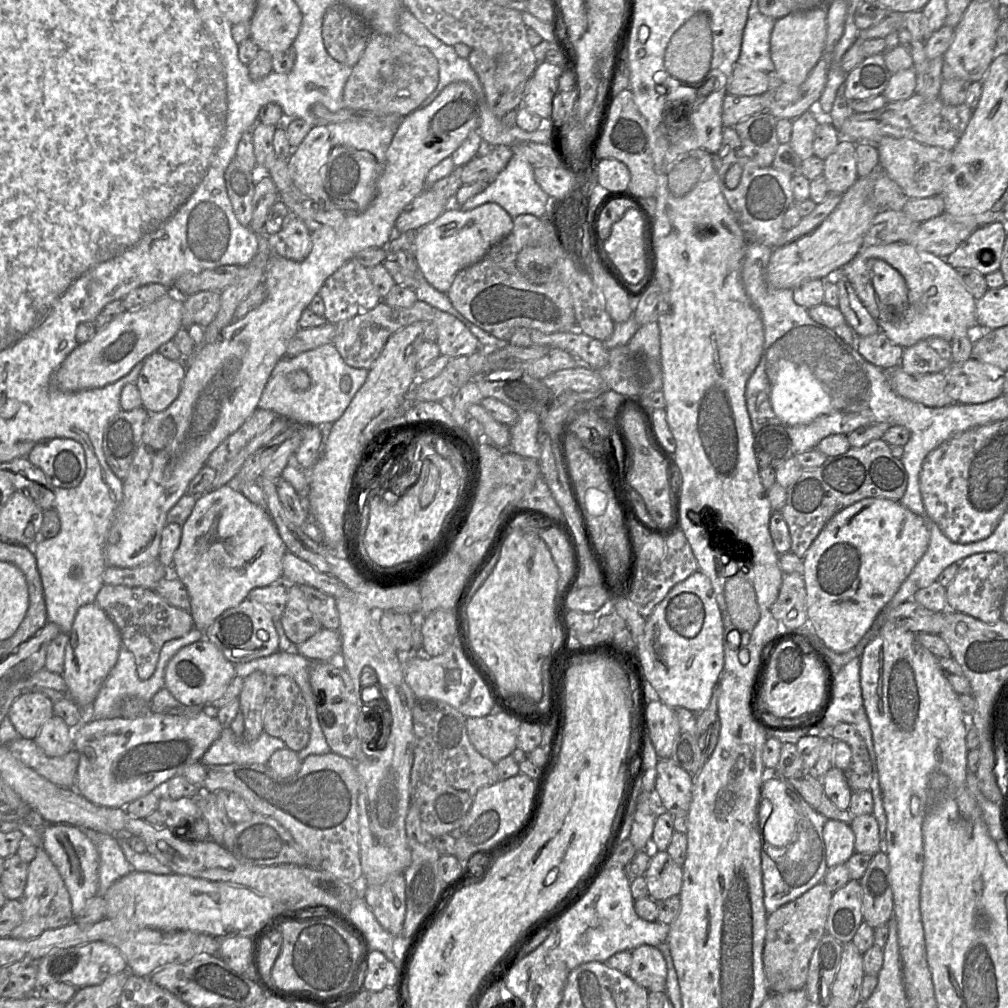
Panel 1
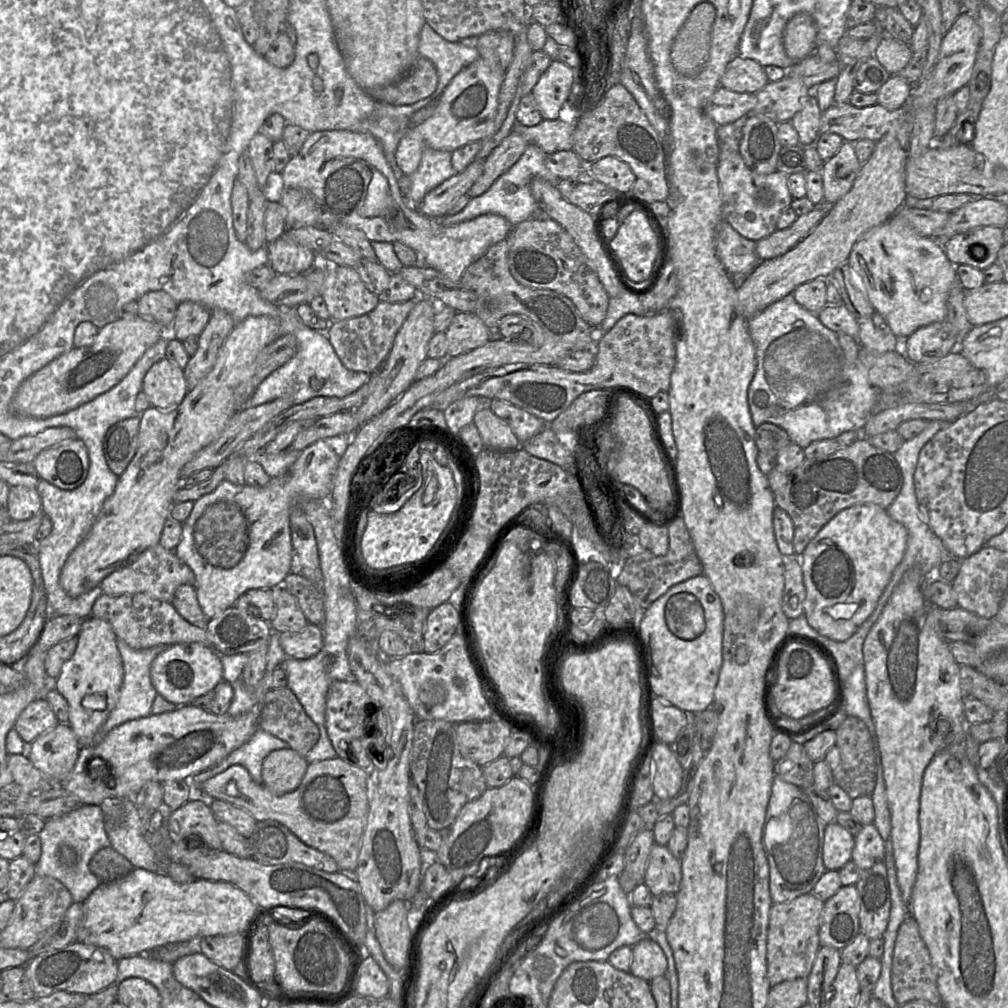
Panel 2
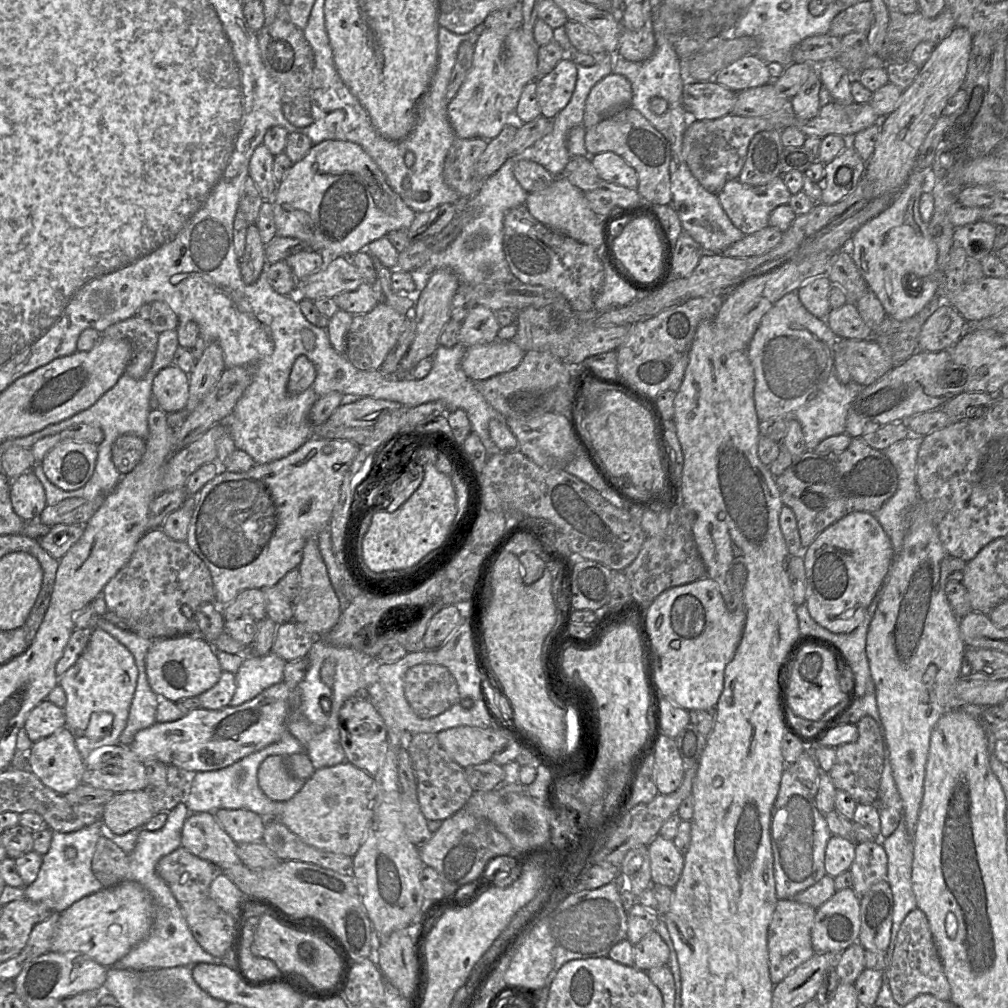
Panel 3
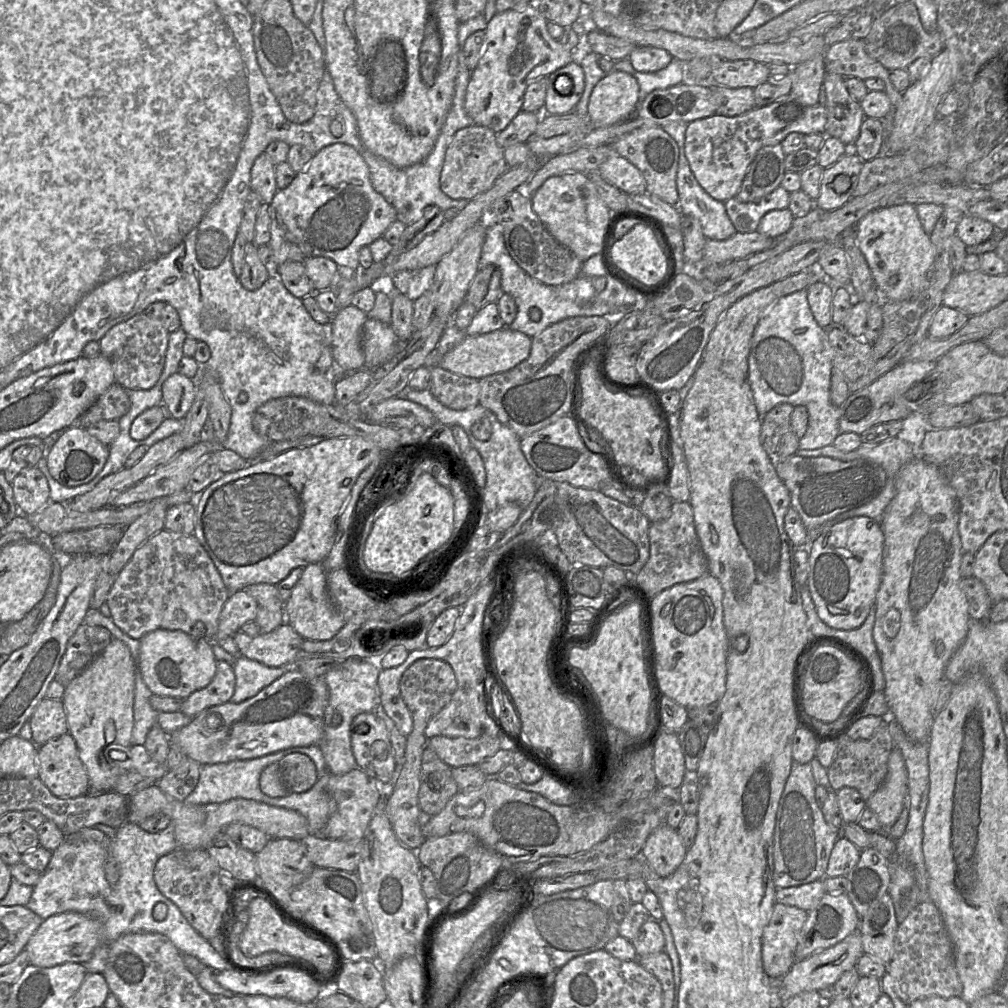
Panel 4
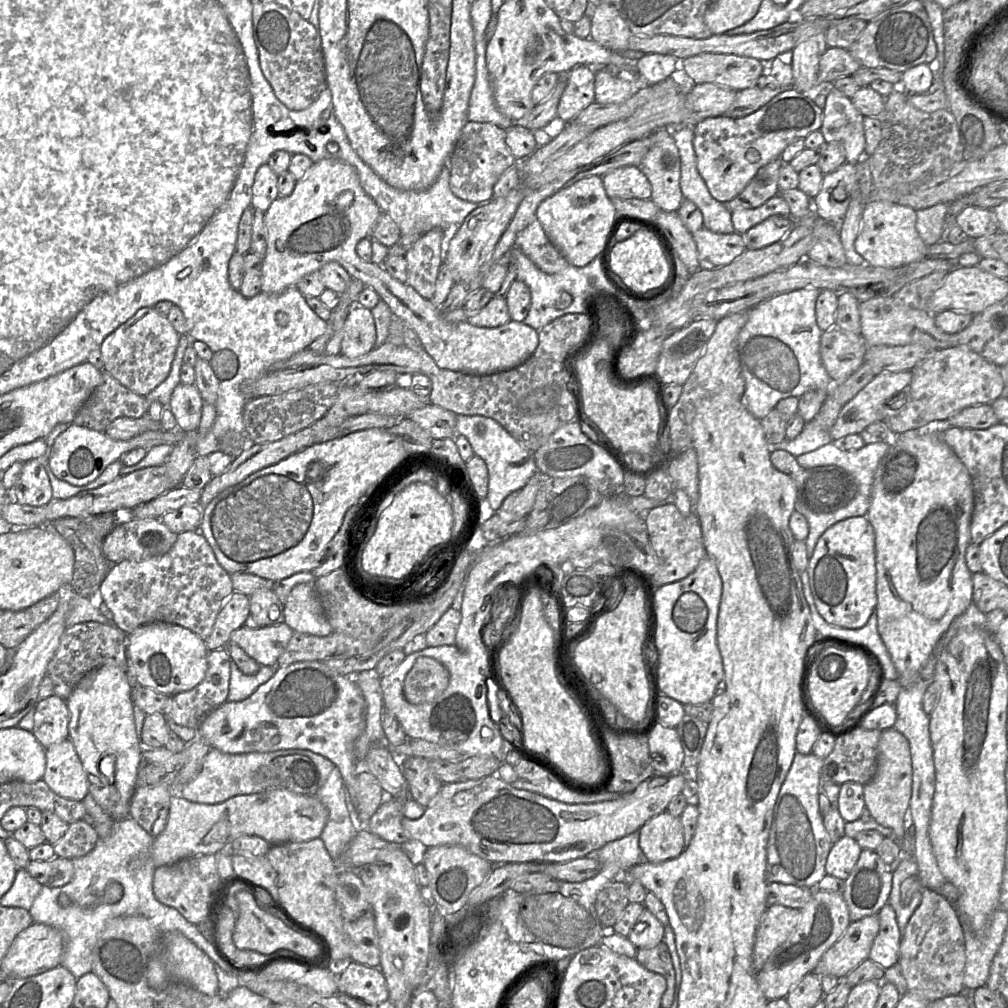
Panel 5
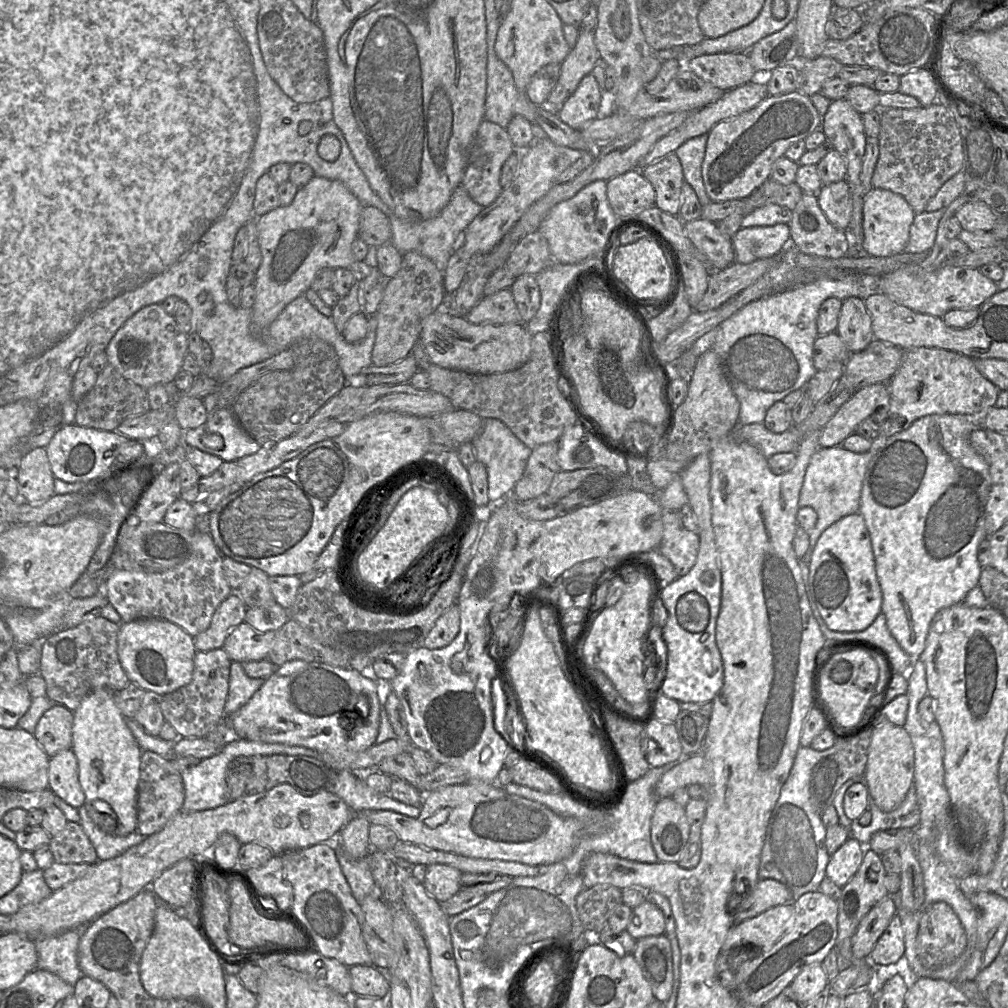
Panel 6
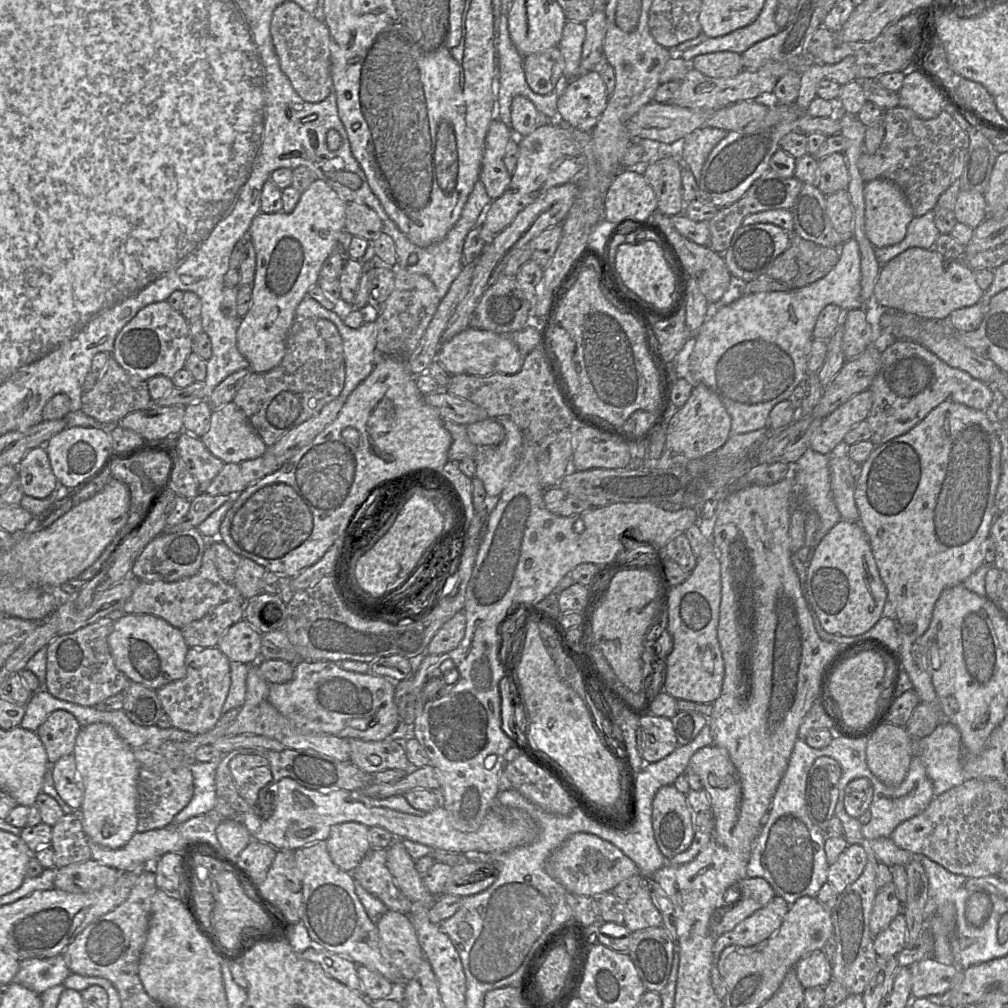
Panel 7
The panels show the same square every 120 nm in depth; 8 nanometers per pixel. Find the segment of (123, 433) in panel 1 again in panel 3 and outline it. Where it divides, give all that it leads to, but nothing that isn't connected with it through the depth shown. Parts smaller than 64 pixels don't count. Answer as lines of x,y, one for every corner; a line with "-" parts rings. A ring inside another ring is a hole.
123,434
112,444
112,461
121,473
126,475
140,462
145,452
145,440
133,434

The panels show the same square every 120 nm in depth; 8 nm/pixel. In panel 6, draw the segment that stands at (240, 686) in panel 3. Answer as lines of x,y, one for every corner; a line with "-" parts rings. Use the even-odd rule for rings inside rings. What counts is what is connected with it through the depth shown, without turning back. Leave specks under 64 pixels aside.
232,661
230,664
228,695
224,706
225,717
234,714
243,707
264,682
265,679
263,678
248,677
242,664

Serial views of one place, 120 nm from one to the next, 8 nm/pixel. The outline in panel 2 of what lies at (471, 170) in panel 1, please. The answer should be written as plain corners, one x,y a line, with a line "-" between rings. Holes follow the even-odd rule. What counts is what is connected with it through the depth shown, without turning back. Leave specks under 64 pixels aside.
510,132
485,158
484,170
467,194
472,198
485,193
491,185
520,158
528,142
519,134

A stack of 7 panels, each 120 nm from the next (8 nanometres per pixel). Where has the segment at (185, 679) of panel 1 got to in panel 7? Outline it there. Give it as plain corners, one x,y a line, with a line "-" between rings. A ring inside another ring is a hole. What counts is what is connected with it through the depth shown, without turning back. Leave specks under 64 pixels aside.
124,614
114,622
108,637
114,663
130,682
153,690
183,678
186,674
185,658
189,649
180,629
151,614

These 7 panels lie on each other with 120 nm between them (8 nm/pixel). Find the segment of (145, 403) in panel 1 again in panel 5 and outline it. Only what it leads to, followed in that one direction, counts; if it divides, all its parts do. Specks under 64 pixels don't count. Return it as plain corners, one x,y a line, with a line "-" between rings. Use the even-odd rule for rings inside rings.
179,383
173,390
168,408
174,415
177,428
189,432
197,430
203,399
194,384

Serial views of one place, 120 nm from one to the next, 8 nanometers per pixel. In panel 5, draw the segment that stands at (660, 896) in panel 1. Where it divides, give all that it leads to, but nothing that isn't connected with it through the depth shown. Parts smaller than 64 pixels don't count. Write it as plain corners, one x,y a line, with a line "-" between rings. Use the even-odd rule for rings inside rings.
667,811
652,817
638,832
639,847
648,862
659,863
677,858
685,849
680,817

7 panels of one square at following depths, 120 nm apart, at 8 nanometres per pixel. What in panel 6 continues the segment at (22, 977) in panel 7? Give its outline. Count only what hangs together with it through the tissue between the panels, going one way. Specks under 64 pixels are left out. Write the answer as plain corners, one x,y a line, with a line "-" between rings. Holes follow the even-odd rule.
83,929
66,931
56,936
33,936
38,955
37,969
49,971
59,976
66,983
74,986
83,975
78,965
77,952

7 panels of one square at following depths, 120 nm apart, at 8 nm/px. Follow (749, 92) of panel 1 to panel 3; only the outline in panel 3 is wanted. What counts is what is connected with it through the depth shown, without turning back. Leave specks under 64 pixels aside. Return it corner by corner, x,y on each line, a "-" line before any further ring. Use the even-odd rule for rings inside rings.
747,54
720,70
714,80
738,93
772,81
768,63
755,54

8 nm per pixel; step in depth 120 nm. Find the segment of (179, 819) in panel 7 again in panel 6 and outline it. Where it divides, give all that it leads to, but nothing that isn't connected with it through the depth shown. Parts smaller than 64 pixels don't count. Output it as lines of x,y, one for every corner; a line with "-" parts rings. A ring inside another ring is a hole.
232,735
230,737
230,740
220,748
217,754
201,760
199,764
193,767
189,767
181,773
184,785
184,802
181,811
186,813
203,811
214,809
226,804
229,801
226,784
226,772
229,764
238,757
256,755
269,756
275,754
304,756
306,756
307,754
311,756
312,750
300,748
300,746
295,745
264,743
246,739
239,739

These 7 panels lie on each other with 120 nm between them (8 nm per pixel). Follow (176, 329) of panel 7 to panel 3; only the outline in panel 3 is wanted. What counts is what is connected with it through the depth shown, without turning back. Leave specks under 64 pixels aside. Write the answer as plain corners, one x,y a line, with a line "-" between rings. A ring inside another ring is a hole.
131,317
107,327
103,336
129,340
132,357
125,373
134,378
143,378
150,370
158,343
158,334
149,320

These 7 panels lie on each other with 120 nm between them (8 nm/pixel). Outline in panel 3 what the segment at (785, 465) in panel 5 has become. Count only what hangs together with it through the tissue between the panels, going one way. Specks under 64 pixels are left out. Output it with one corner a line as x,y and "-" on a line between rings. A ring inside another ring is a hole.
856,437
852,438
848,448
842,452
822,454
806,451
801,456
793,458
792,464
776,477
776,483
783,504
791,508
796,516
801,545
808,548
820,533
844,516
857,511
878,511
895,494
898,474
883,451
870,447
862,437

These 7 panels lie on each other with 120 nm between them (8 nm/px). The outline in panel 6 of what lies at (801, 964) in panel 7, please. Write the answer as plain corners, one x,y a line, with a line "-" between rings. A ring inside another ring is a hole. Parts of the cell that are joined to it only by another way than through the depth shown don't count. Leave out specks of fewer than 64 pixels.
813,963
806,966
792,981
791,988
796,997
804,1004
821,993
826,993
829,980
822,963

